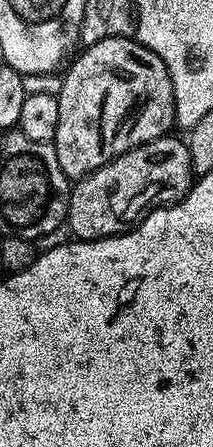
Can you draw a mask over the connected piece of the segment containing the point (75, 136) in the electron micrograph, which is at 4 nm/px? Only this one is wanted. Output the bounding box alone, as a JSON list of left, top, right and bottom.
[52,36,175,178]

